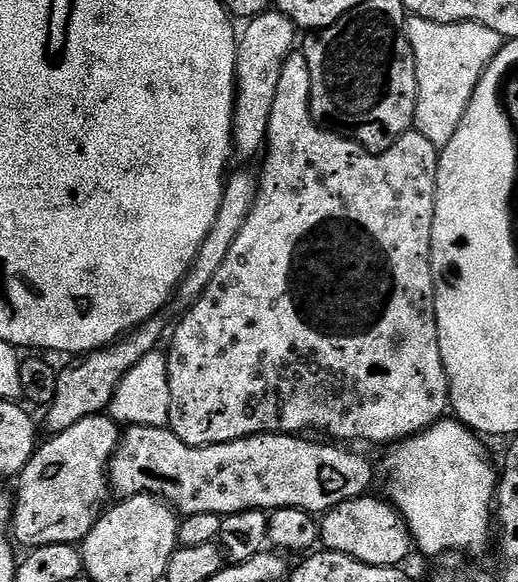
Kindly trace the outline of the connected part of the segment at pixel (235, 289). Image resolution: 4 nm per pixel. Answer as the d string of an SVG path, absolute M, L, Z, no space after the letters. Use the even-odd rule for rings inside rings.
M296 49L281 67L281 78L277 85L277 98L273 101L273 113L269 113L269 129L267 130L267 146L263 159L263 171L258 172L259 192L254 209L249 213L245 225L241 225L241 233L237 233L237 241L229 248L229 257L221 261L221 269L213 276L213 281L205 289L205 293L192 307L186 308L183 320L179 323L179 328L175 331L175 336L171 339L171 351L166 352L168 361L169 379L169 430L185 445L190 447L208 447L218 443L228 443L238 439L248 439L250 435L298 435L311 433L307 431L320 431L320 436L331 441L342 441L344 444L352 445L360 439L363 443L387 443L394 444L400 439L408 439L410 435L416 435L426 431L435 423L444 418L443 414L449 411L449 388L447 386L447 370L441 357L441 345L439 344L439 334L437 333L437 317L435 316L435 282L433 281L433 269L431 268L431 242L433 241L433 217L435 216L435 194L437 193L437 169L439 168L440 148L433 145L433 141L425 141L421 133L417 130L409 130L398 139L398 141L382 153L372 153L366 151L360 143L354 143L343 135L336 135L335 132L327 130L325 127L318 127L315 118L311 116L311 90L313 89L313 77L309 73L309 61L303 56L302 50Z

